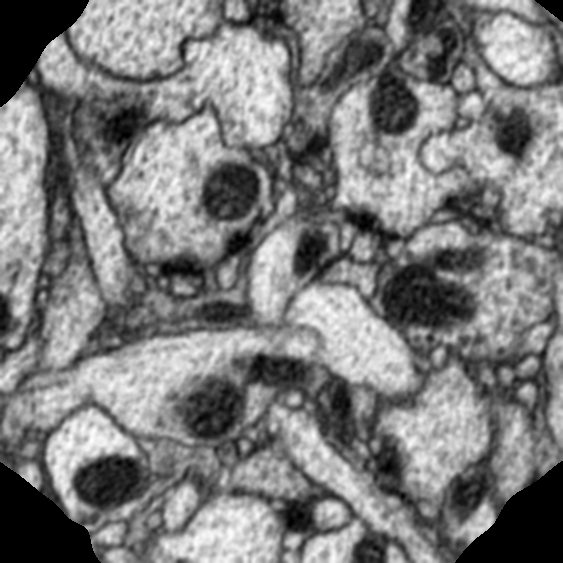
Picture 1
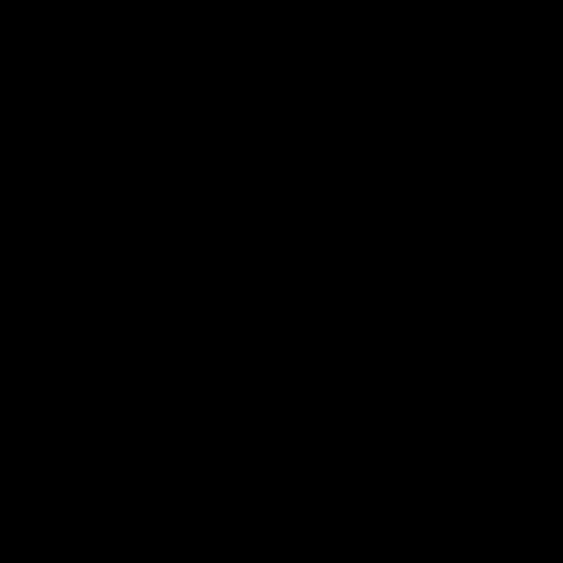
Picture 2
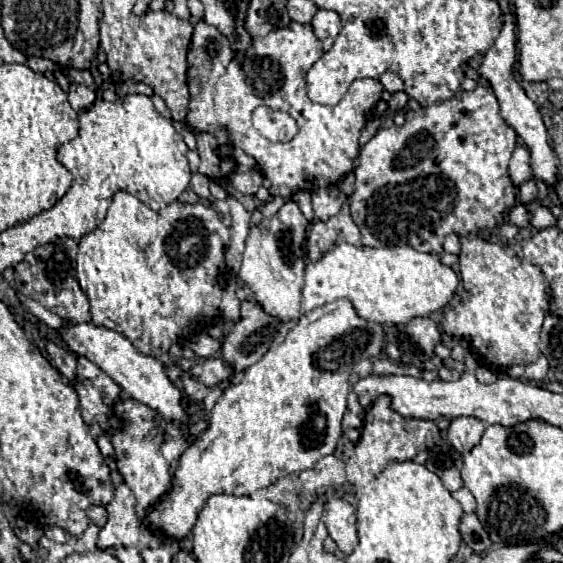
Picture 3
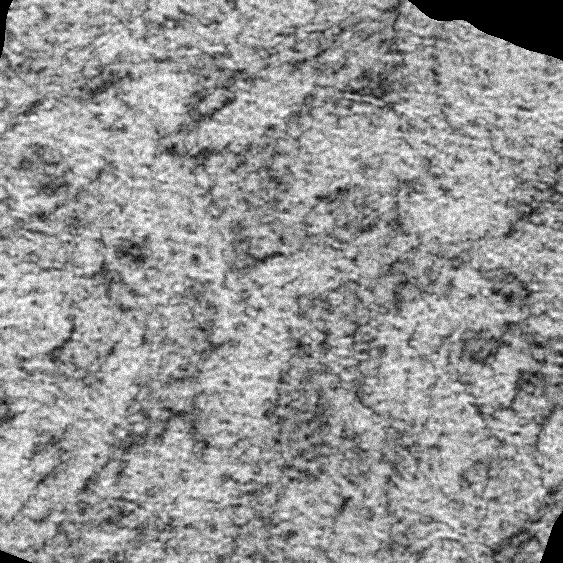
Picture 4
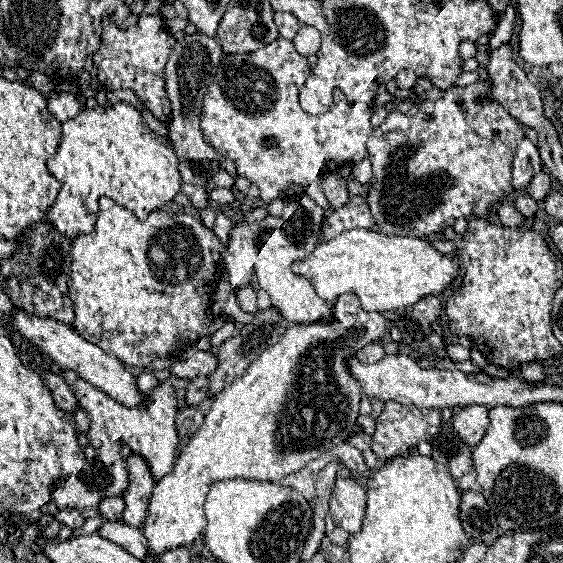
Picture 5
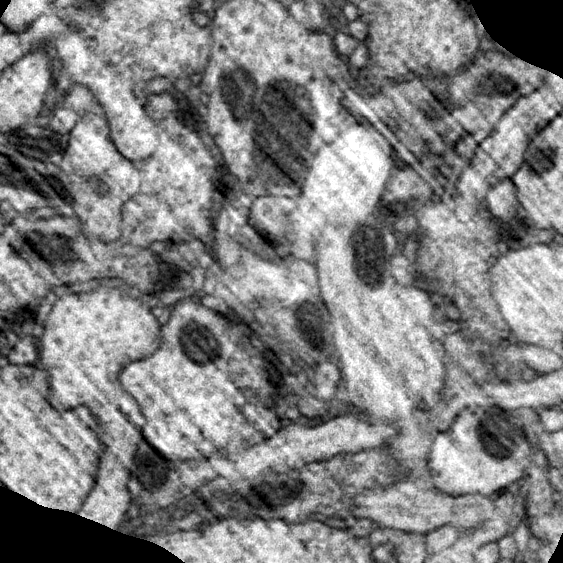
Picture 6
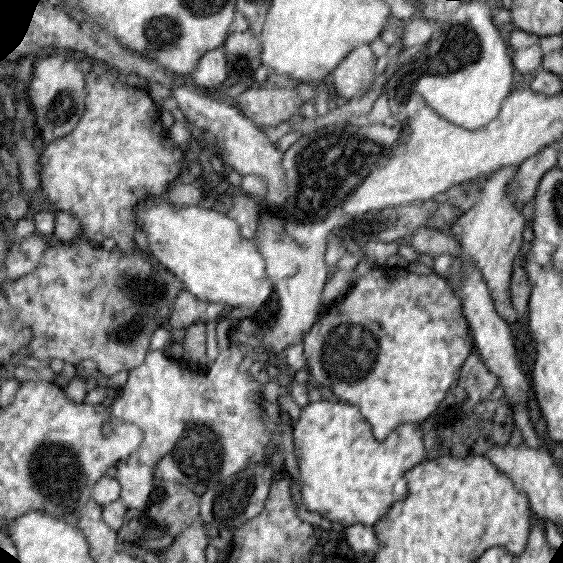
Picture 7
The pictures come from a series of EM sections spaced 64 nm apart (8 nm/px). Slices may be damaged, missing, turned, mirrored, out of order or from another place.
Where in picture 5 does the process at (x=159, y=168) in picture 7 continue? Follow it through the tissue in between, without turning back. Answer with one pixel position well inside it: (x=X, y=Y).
(x=510, y=277)

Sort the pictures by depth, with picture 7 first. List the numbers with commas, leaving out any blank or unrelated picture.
7, 5, 1, 3, 4, 6

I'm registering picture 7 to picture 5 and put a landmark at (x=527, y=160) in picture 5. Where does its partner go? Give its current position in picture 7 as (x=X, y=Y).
(x=17, y=260)

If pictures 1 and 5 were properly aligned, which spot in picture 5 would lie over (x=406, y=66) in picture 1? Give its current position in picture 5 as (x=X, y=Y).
(x=236, y=48)

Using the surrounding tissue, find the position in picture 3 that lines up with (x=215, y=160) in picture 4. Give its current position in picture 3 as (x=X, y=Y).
(x=194, y=389)

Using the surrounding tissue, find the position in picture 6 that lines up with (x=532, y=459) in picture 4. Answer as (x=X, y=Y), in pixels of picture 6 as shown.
(x=63, y=67)

